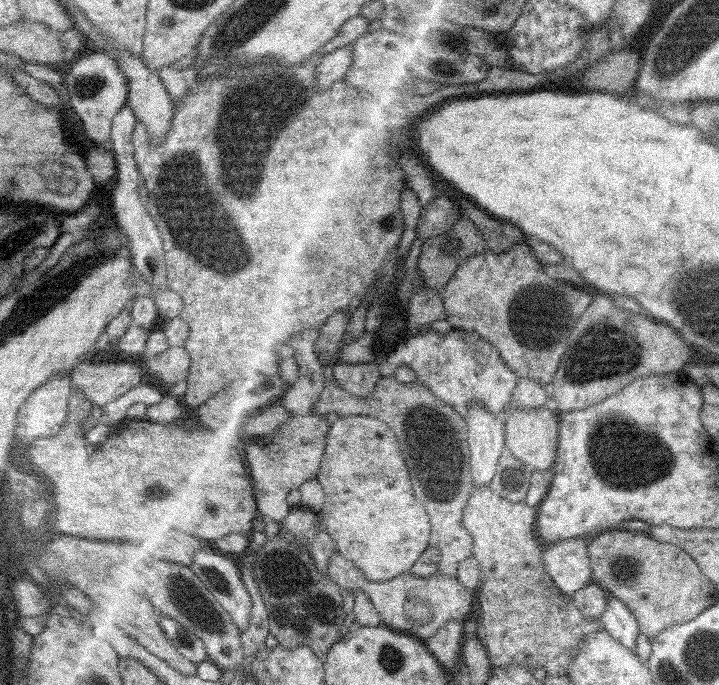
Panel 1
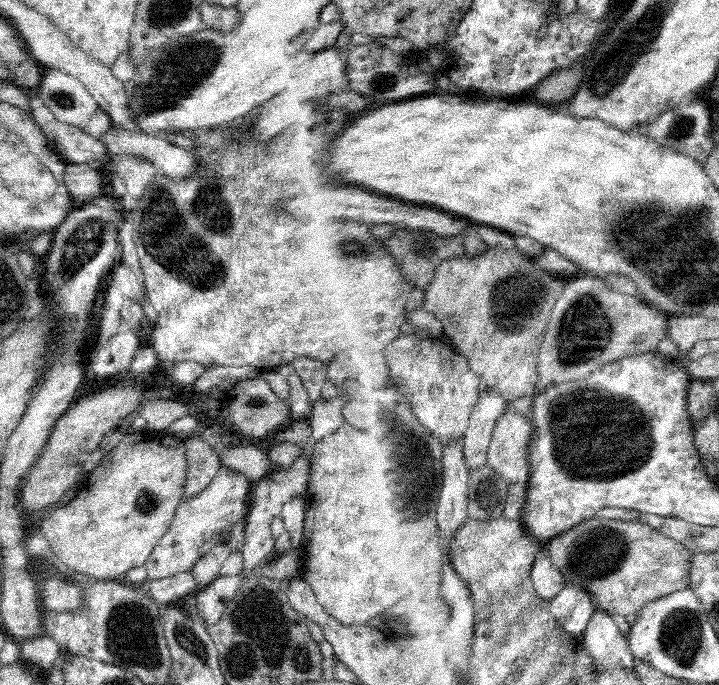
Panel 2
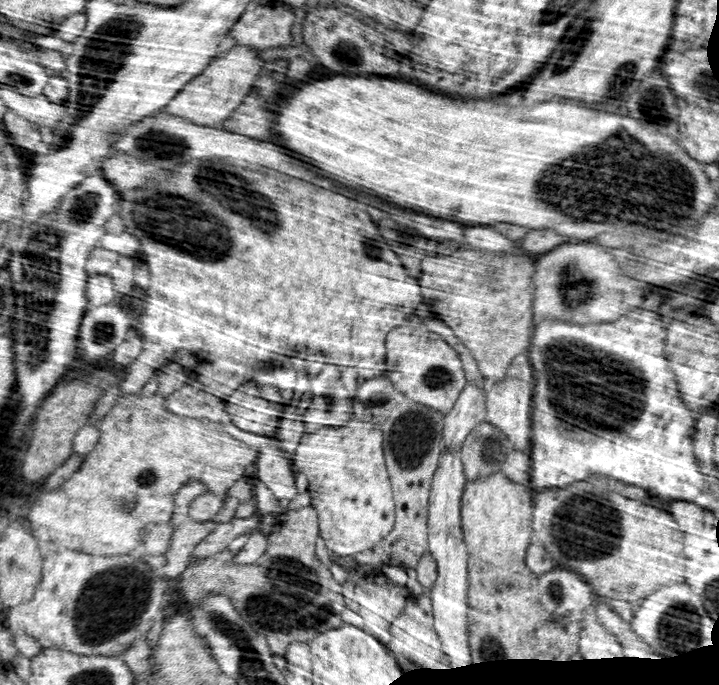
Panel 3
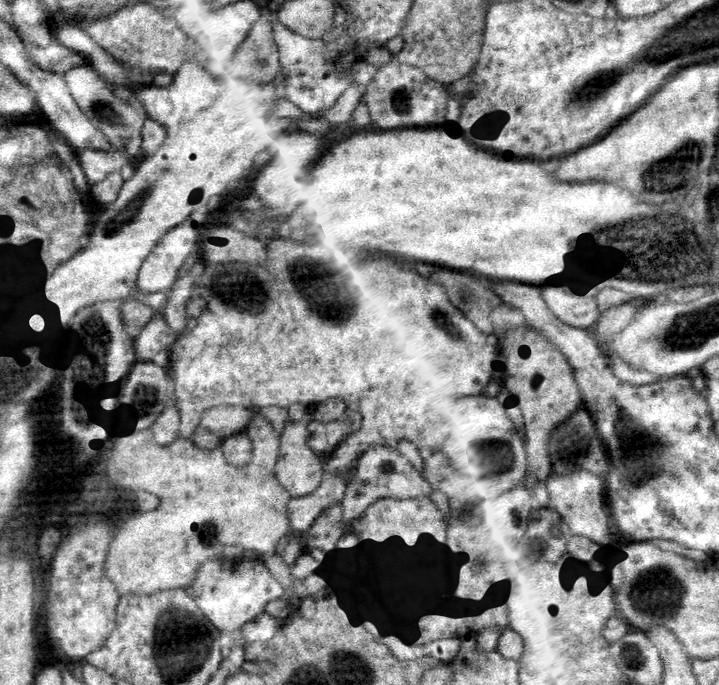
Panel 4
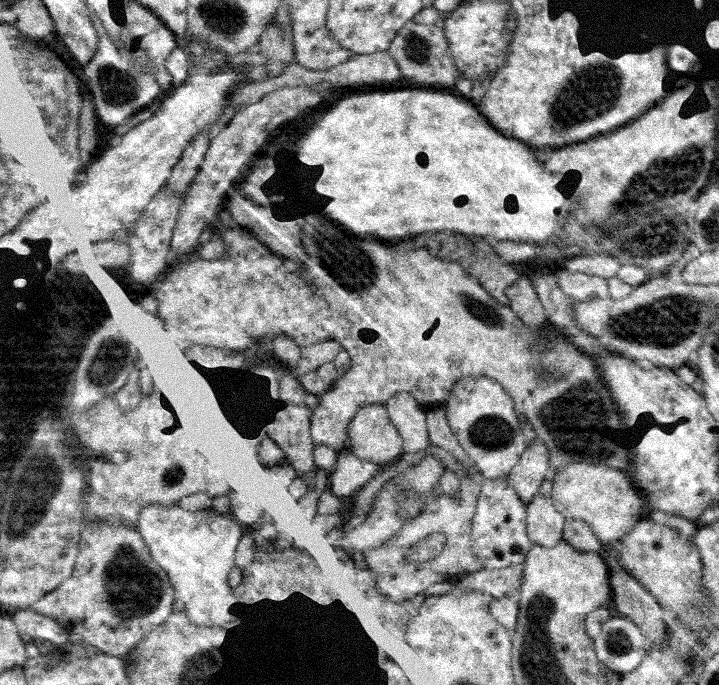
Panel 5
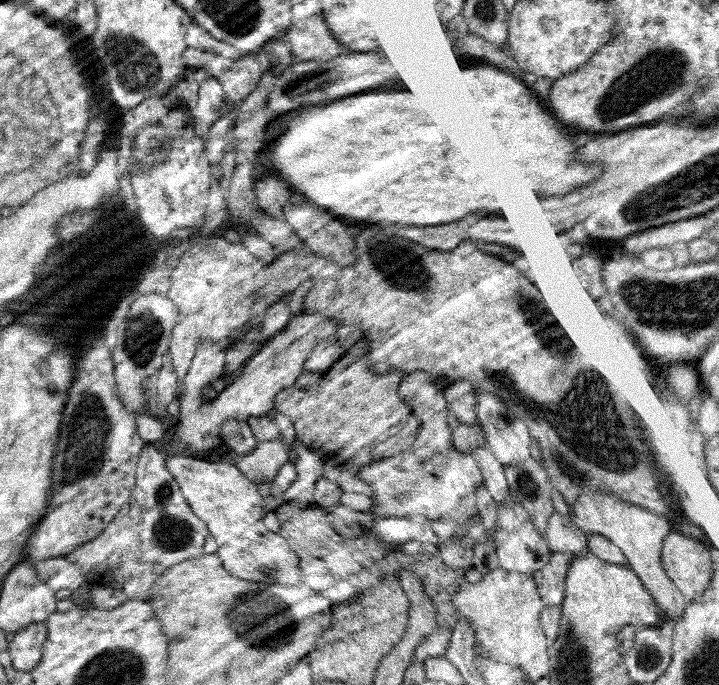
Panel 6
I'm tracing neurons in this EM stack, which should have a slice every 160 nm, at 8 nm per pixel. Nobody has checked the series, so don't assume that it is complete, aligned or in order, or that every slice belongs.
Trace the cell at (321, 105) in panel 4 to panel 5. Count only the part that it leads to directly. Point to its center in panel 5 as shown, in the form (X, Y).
(314, 49)

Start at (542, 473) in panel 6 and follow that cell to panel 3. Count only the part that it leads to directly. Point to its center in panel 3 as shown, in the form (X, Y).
(478, 293)

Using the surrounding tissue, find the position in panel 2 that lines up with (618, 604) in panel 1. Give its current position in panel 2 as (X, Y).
(589, 590)

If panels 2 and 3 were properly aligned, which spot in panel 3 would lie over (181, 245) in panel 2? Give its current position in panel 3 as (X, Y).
(176, 214)

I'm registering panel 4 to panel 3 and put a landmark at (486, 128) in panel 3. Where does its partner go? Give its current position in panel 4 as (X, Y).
(540, 178)

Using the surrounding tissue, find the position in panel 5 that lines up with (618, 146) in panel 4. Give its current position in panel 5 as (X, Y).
(631, 126)

